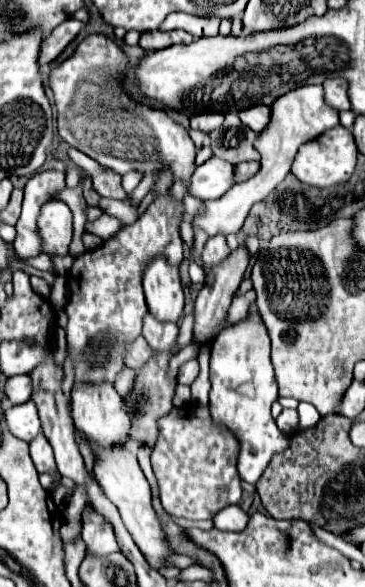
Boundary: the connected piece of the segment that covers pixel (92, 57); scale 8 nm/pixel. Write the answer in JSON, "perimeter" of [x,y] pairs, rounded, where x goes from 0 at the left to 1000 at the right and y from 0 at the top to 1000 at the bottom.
{"perimeter":[[[244,60],[227,73],[216,73],[200,97],[173,104],[140,121],[140,152],[151,158],[156,179],[156,227],[167,237],[277,281],[353,295],[392,295],[386,312],[370,329],[353,332],[359,342],[277,337],[271,353],[282,363],[326,370],[353,380],[370,373],[375,346],[386,342],[386,325],[414,325],[436,308],[436,295],[463,291],[474,298],[474,312],[496,308],[507,319],[501,332],[501,359],[523,376],[551,366],[556,342],[518,329],[518,302],[534,291],[534,250],[518,227],[479,210],[452,189],[419,189],[397,179],[375,179],[359,172],[326,148],[326,131],[348,111],[342,90],[282,60]]]}

